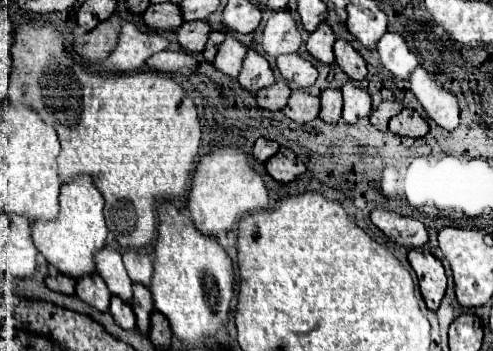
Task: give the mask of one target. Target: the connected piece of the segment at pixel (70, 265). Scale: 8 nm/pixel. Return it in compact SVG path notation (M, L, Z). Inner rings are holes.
M78 177L70 183L64 183L60 189L60 215L56 221L34 221L32 239L36 249L54 265L60 273L68 277L84 277L94 273L94 255L102 251L108 229L104 225L104 199L90 181L90 177Z

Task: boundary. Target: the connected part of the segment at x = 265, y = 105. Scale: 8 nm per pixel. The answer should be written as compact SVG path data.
M278 81L278 83L272 83L270 87L264 87L256 93L256 101L262 109L268 109L268 111L280 111L286 107L286 101L290 97L290 87L284 83L284 81Z

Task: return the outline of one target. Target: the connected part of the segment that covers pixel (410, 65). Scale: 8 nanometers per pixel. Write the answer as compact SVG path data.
M386 33L378 41L378 53L382 65L402 81L408 81L412 71L418 67L414 53L408 49L404 39L398 33Z

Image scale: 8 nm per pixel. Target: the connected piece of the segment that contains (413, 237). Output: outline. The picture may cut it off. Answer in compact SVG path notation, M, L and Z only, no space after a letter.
M372 211L370 213L372 223L396 245L408 247L408 249L420 249L428 243L428 233L422 221L402 217L390 211Z

